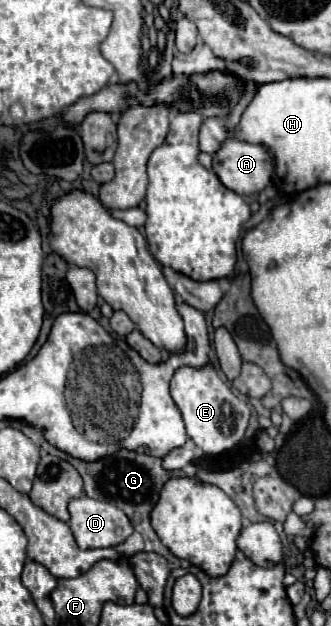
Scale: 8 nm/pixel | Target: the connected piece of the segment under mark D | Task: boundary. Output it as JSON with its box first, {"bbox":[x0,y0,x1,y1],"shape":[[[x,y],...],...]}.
{"bbox":[69,496,133,550],"shape":[[[87,496],[71,500],[69,514],[69,528],[77,546],[83,550],[117,546],[133,532],[127,516],[119,508]]]}

